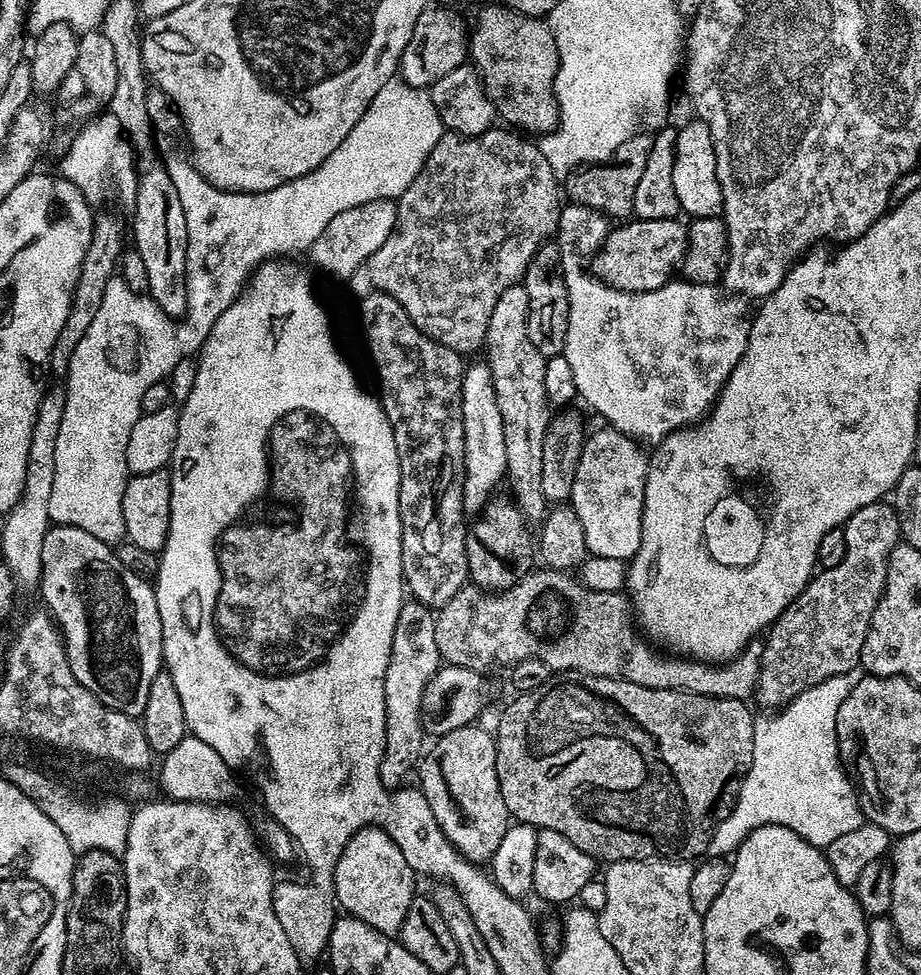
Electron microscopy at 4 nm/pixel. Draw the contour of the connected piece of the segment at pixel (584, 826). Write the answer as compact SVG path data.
M583 674L573 675L571 679L553 679L547 691L520 694L515 698L517 700L513 704L505 706L504 713L500 716L500 725L494 728L498 786L502 790L502 802L506 802L506 810L513 821L532 825L537 830L558 830L562 838L570 838L570 842L574 842L578 850L590 854L597 862L653 858L679 858L691 861L692 856L700 858L707 853L708 838L714 827L712 807L715 806L716 799L723 794L724 787L731 782L732 775L752 763L756 720L745 701L714 698L706 694L683 692L677 688L647 688L625 680Z

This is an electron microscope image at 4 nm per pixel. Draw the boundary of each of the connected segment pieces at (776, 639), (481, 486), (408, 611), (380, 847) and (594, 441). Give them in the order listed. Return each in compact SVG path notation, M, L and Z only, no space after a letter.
M877 502L858 510L842 527L846 538L846 554L842 562L838 562L838 566L833 568L817 571L802 590L802 594L798 594L792 605L784 609L783 614L767 629L768 640L763 641L764 649L760 655L754 700L764 708L772 708L768 710L779 709L810 686L831 676L849 672L860 663L862 642L866 642L868 628L872 625L872 615L881 593L884 592L888 551L901 543L902 537L896 509L888 502Z
M469 363L462 378L462 430L466 438L466 462L464 463L464 486L462 506L468 518L479 517L488 505L496 486L508 475L506 466L506 443L503 434L502 413L498 410L494 382L487 363Z
M409 599L402 606L398 622L394 626L392 653L384 678L386 746L380 767L382 782L390 790L396 790L396 787L407 778L408 771L411 768L413 771L417 767L422 749L425 747L426 733L423 724L420 723L422 694L426 690L426 682L430 682L433 674L442 667L438 642L434 642L435 625L436 617L433 609L418 600Z
M368 825L348 840L332 873L337 905L384 935L397 935L406 910L416 895L417 875L402 855L395 839L385 829Z
M611 426L589 435L578 458L570 506L582 522L589 556L631 561L642 536L642 506L650 456L637 441Z

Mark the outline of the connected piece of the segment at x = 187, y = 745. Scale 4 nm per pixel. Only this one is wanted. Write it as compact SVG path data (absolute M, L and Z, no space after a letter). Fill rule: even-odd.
M187 734L181 738L176 746L168 753L162 756L160 764L160 784L158 780L158 788L160 788L165 797L169 800L193 800L194 802L202 802L203 804L214 804L217 806L227 805L236 796L236 780L233 769L228 767L226 761L218 754L218 750L214 750L212 744L202 742L202 738Z

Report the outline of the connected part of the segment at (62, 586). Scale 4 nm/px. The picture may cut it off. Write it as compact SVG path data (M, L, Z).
M57 524L49 527L48 533L42 538L42 568L40 570L38 591L40 591L41 598L44 599L45 605L43 604L43 607L50 613L55 627L63 639L64 652L68 655L70 670L74 670L74 678L78 678L78 682L82 686L86 686L86 690L90 690L90 694L94 694L94 698L98 698L98 702L110 706L110 710L118 710L127 716L140 718L143 714L143 708L146 706L150 684L155 676L161 672L164 659L164 647L162 646L162 634L160 633L162 622L158 618L155 587L145 577L126 570L126 566L122 566L122 562L118 562L115 551L109 545L103 544L98 538L94 538L94 534L86 534L86 530L78 530L74 526Z

